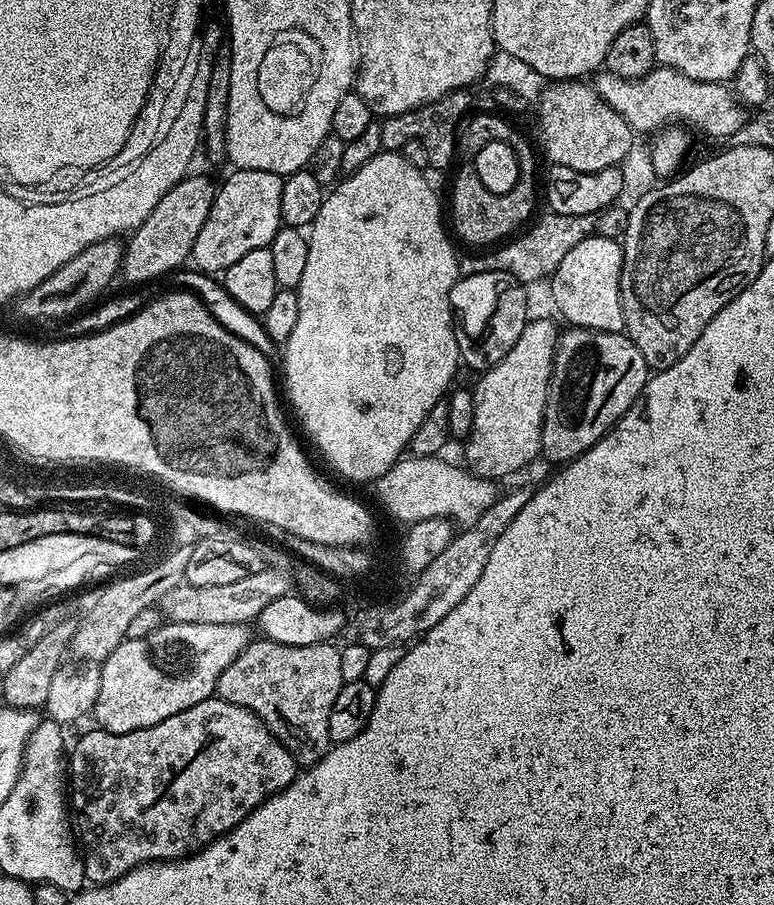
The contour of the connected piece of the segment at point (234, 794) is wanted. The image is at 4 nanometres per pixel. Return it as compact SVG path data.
M219 698L203 700L190 706L190 710L182 710L182 714L174 714L154 726L130 730L126 734L95 731L86 733L70 748L70 816L74 821L74 832L84 857L84 879L92 886L112 884L139 864L151 864L154 860L182 860L193 852L199 852L211 840L217 840L231 828L241 824L261 802L290 786L290 782L298 775L298 762L290 754L290 750L286 750L284 741L279 740L250 710Z

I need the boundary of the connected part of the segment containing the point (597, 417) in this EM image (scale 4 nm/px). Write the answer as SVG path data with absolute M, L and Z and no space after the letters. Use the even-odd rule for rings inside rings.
M575 326L561 331L556 342L556 357L540 447L552 460L577 460L594 446L626 414L646 386L650 369L642 350L624 332L599 332Z

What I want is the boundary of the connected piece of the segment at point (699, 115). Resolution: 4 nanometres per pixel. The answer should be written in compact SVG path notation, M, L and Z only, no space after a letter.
M657 66L637 80L627 80L604 70L595 77L594 87L610 107L622 114L624 121L636 134L655 134L661 128L683 122L693 129L701 128L706 135L716 140L727 141L743 128L746 121L745 105L736 99L733 89L727 83L702 82L672 68Z

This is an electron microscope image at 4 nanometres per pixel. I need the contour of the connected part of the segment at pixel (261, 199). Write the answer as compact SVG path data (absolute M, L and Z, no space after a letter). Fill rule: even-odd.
M240 168L232 174L224 185L221 183L217 187L210 214L206 214L206 222L202 222L198 238L194 238L190 260L196 263L193 265L201 272L224 273L230 266L234 266L234 262L238 262L238 258L250 254L250 250L268 247L282 226L280 211L284 176L267 170Z

